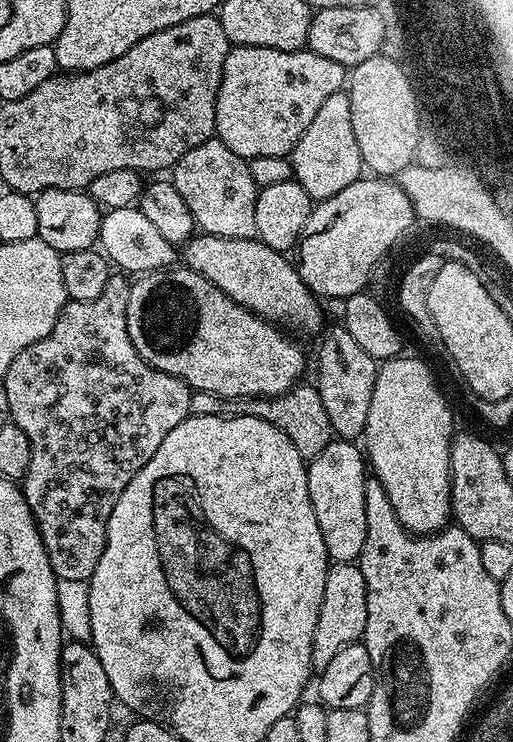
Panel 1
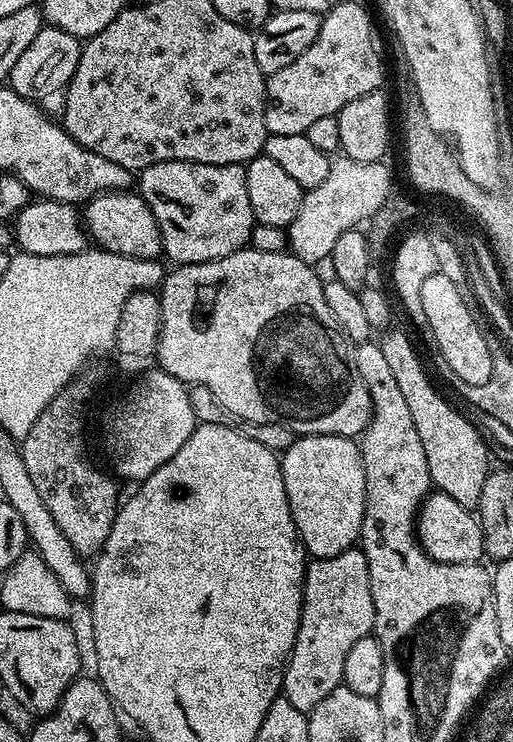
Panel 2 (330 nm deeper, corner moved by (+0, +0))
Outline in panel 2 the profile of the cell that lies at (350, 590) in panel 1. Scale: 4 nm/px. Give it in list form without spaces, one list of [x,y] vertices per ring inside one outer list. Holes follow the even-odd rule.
[[[353,546],[347,548],[342,554],[334,554],[334,558],[322,558],[321,560],[313,559],[311,563],[304,569],[304,601],[302,602],[302,614],[300,615],[300,625],[298,626],[298,634],[296,641],[292,647],[292,652],[288,655],[288,662],[284,665],[284,686],[282,689],[283,699],[290,702],[290,706],[294,706],[294,710],[305,714],[311,714],[318,706],[318,702],[322,702],[322,698],[326,698],[326,694],[330,694],[334,689],[341,687],[344,675],[342,669],[346,666],[346,654],[354,646],[354,642],[358,642],[358,638],[366,638],[373,631],[376,623],[376,615],[374,614],[374,598],[370,590],[370,574],[366,566],[366,554],[359,547]]]

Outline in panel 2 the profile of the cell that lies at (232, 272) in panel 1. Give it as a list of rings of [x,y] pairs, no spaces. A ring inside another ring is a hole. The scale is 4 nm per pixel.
[[[135,191],[104,192],[101,196],[93,196],[82,208],[82,224],[93,245],[99,246],[105,252],[122,254],[139,260],[154,260],[163,253],[162,234],[158,230],[158,222],[146,206],[146,202]]]

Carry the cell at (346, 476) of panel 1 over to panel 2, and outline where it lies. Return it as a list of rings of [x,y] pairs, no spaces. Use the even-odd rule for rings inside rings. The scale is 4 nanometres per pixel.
[[[304,434],[280,456],[290,514],[309,557],[334,558],[359,541],[366,502],[366,474],[359,443],[346,436]]]

